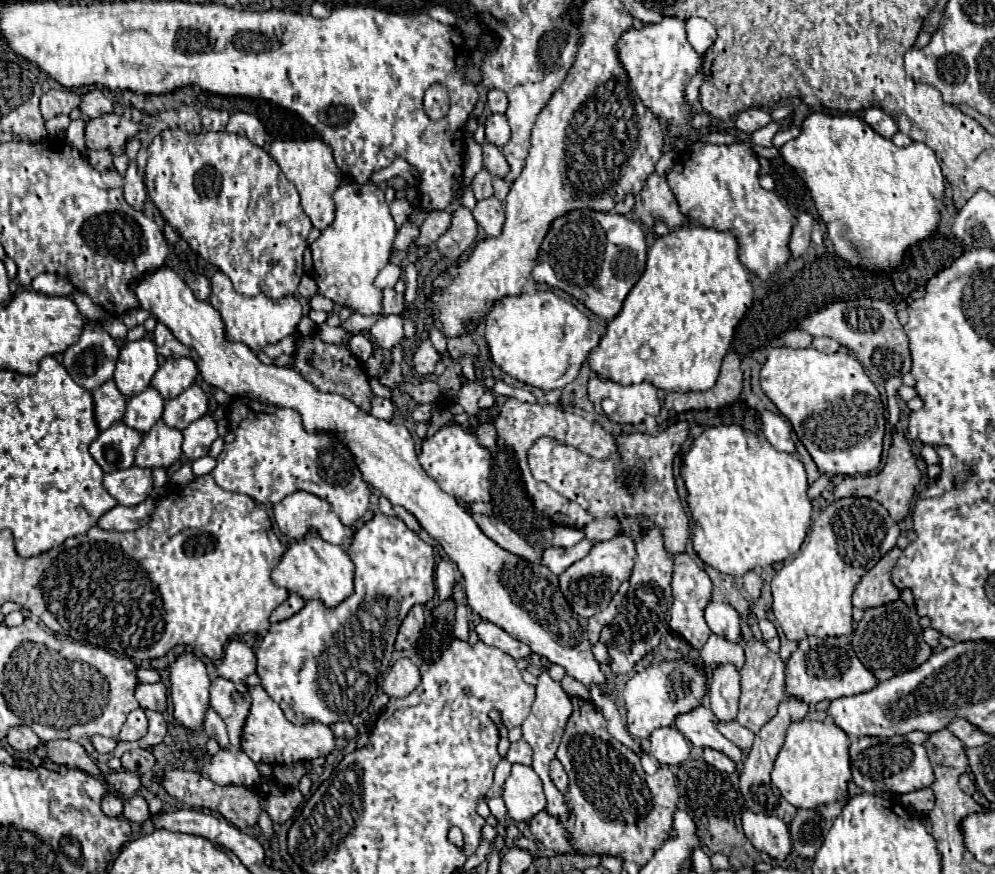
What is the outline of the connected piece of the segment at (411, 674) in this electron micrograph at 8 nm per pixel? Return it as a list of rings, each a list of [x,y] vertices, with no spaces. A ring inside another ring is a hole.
[[[398,659],[384,677],[384,693],[390,697],[406,697],[420,683],[420,671],[410,659]]]

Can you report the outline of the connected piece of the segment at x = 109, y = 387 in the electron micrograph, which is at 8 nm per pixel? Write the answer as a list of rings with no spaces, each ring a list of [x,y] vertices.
[[[106,381],[102,387],[92,391],[94,397],[94,417],[98,423],[98,429],[108,429],[114,425],[114,421],[120,421],[126,409],[126,397],[118,391],[114,381]]]

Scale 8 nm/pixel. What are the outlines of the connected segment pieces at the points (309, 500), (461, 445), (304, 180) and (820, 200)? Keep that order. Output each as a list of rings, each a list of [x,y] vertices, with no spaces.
[[[294,491],[290,495],[286,495],[278,505],[274,505],[274,521],[278,525],[278,529],[288,535],[290,539],[298,539],[304,537],[306,533],[310,533],[310,529],[314,529],[314,533],[318,533],[324,541],[330,541],[334,545],[346,543],[352,535],[352,529],[342,525],[342,521],[338,519],[338,515],[332,511],[332,507],[328,505],[328,501],[306,493],[306,491]]]
[[[448,427],[434,437],[428,437],[420,449],[420,465],[424,471],[450,495],[468,503],[490,501],[490,469],[492,453],[478,445],[474,433],[466,433],[462,427]]]
[[[320,139],[310,141],[274,141],[270,147],[270,157],[278,163],[280,171],[292,181],[300,193],[300,205],[304,213],[310,217],[316,229],[326,229],[335,218],[335,204],[332,193],[340,185],[340,171],[334,163],[332,149]]]
[[[810,113],[802,125],[800,125],[800,135],[792,141],[788,141],[784,147],[780,147],[780,155],[782,159],[804,179],[804,183],[808,185],[810,193],[812,193],[812,199],[816,203],[816,209],[822,217],[822,221],[826,223],[828,227],[828,237],[830,241],[834,243],[836,247],[836,255],[842,257],[846,263],[850,265],[858,265],[858,267],[866,267],[870,271],[892,271],[896,269],[902,261],[904,261],[904,255],[908,251],[910,245],[926,239],[940,223],[940,205],[942,205],[942,199],[944,199],[944,175],[940,171],[940,165],[934,157],[934,151],[930,147],[926,147],[924,143],[910,143],[908,147],[896,147],[890,139],[884,139],[882,135],[878,135],[866,121],[862,121],[860,117],[856,115],[828,115],[828,113]]]

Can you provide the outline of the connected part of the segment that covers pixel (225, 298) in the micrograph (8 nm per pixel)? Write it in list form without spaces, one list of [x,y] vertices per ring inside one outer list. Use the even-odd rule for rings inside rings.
[[[216,271],[212,277],[212,295],[210,295],[208,303],[222,315],[226,339],[228,341],[240,341],[240,343],[248,345],[254,353],[258,353],[266,345],[278,343],[280,339],[290,335],[302,317],[302,305],[296,297],[284,297],[280,301],[270,299],[262,293],[256,297],[244,297],[244,295],[234,291],[232,281],[222,271]]]

